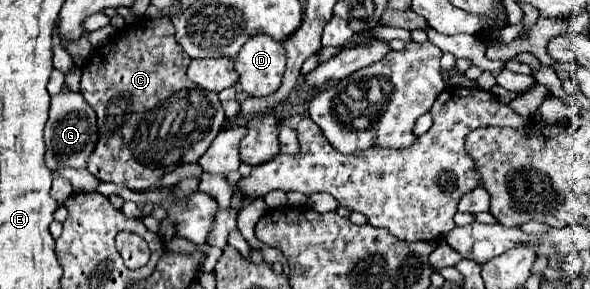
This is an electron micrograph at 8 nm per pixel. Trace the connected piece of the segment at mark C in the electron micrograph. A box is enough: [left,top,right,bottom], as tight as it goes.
[80,19,226,191]

